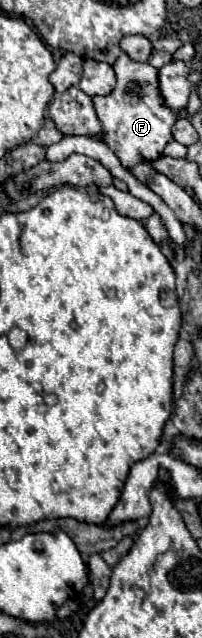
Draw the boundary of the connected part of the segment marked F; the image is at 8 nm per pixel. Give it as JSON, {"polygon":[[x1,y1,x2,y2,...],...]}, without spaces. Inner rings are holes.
{"polygon":[[121,54,113,70,117,76,115,90,109,96,95,96,93,106,105,128,105,144,117,154,121,164,131,170,135,164,157,160,163,154,165,144,173,140,171,126,177,122,177,114,159,104,157,68]]}

